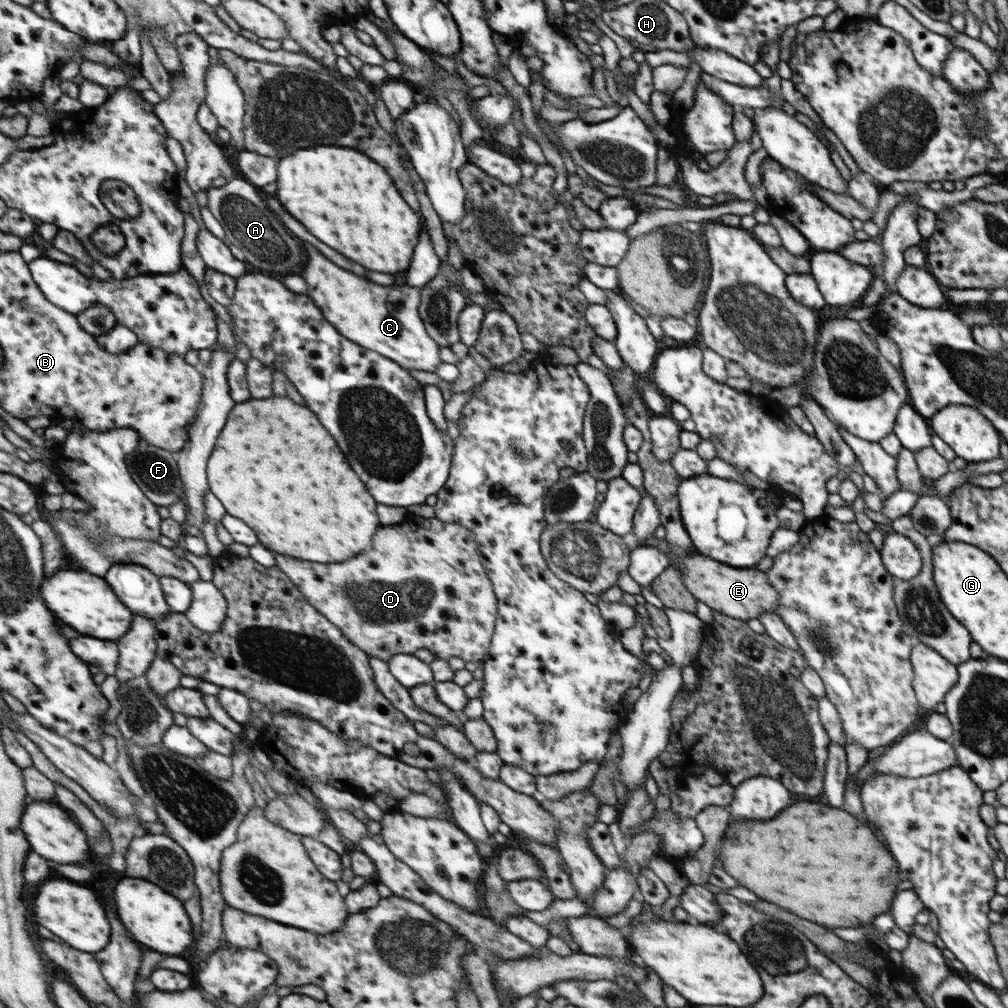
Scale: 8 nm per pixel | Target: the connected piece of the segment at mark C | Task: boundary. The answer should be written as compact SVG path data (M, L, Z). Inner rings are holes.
M308 244L308 248L312 252L312 268L308 268L304 276L308 281L309 294L348 340L396 361L402 368L436 372L442 364L440 345L426 333L418 312L422 287L374 284L334 264L312 244Z

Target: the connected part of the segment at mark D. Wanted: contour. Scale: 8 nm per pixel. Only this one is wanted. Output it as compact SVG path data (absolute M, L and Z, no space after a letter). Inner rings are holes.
M416 513L416 518L412 522L400 522L390 526L380 526L380 532L376 532L376 544L372 544L372 552L364 552L364 556L356 556L352 560L348 560L346 564L316 564L316 562L308 562L308 560L298 560L292 556L284 556L284 554L276 554L276 561L284 572L296 582L300 590L306 594L308 600L311 601L316 608L320 609L331 622L334 622L348 641L358 645L363 652L371 658L380 658L382 661L390 661L394 655L407 653L413 655L422 648L430 650L434 656L440 659L450 659L450 657L460 657L466 663L478 662L484 659L484 656L490 651L490 638L495 634L495 623L497 616L497 600L493 586L489 576L486 574L485 568L481 563L481 556L478 552L478 543L472 535L472 531L468 527L464 527L460 523L446 523L440 519L423 518Z

